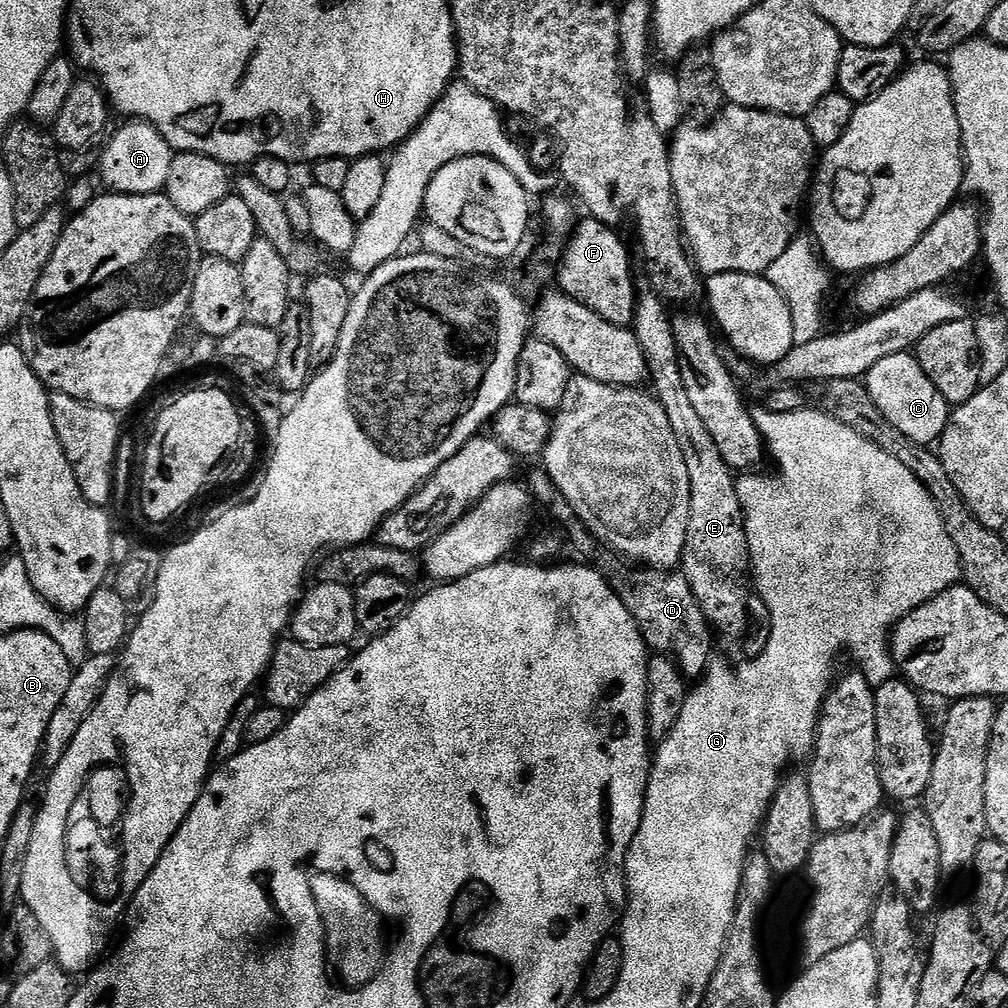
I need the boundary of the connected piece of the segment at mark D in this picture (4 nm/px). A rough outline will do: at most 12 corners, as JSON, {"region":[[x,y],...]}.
{"region":[[680,570],[619,585],[653,653],[703,676],[714,633]]}

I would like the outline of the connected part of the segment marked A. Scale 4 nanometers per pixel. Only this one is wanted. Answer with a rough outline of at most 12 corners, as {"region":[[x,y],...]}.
{"region":[[152,124],[111,133],[98,171],[109,193],[163,193],[174,150]]}

